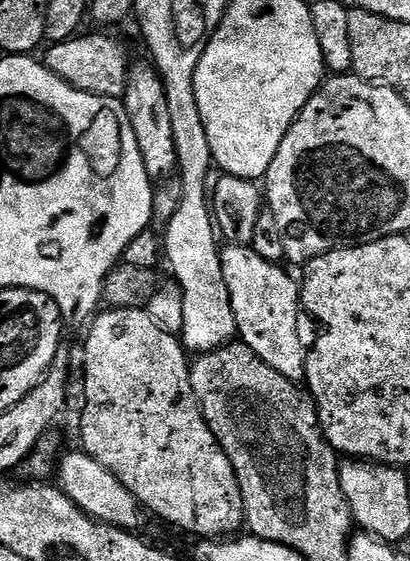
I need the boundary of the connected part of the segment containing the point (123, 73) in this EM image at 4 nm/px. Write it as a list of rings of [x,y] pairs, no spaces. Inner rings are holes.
[[[99,32],[103,34],[89,34],[78,36],[76,38],[69,38],[66,42],[54,42],[44,51],[43,61],[47,69],[55,72],[55,76],[59,76],[67,84],[71,84],[76,90],[82,90],[88,94],[95,96],[103,96],[104,98],[121,98],[125,93],[125,85],[129,79],[129,72],[131,69],[131,61],[125,55],[125,50],[113,38],[108,38],[108,33]]]

